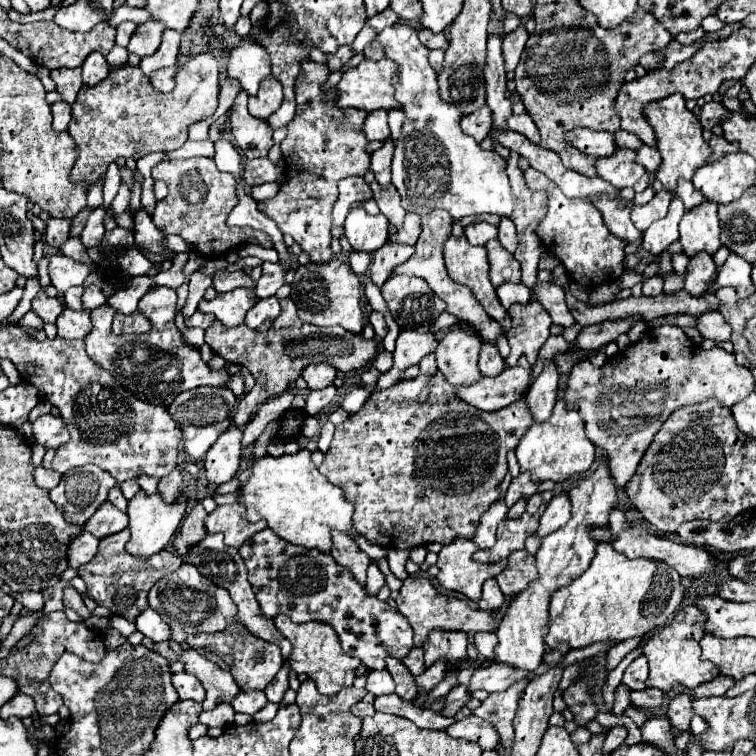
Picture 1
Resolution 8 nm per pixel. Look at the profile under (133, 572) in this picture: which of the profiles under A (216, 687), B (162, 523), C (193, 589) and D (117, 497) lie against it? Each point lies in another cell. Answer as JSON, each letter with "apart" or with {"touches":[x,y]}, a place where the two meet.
{"A":"apart","B":{"touches":[137,555]},"C":{"touches":[158,580]},"D":"apart"}

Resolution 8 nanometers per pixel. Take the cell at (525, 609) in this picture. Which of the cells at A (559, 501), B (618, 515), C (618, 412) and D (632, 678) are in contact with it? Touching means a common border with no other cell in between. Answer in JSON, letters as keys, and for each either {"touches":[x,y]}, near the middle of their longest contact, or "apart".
{"A":{"touches":[567,521]},"B":{"touches":[608,515]},"C":{"touches":[610,473]},"D":"apart"}

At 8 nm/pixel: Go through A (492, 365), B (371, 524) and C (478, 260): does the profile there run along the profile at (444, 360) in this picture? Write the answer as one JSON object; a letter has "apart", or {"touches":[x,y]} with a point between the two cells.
{"A":{"touches":[478,360]},"B":{"touches":[446,378]},"C":"apart"}

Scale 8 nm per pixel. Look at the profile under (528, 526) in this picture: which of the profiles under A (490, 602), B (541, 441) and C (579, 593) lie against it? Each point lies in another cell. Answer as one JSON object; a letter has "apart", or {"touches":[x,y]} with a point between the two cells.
{"A":"apart","B":"apart","C":"apart"}

